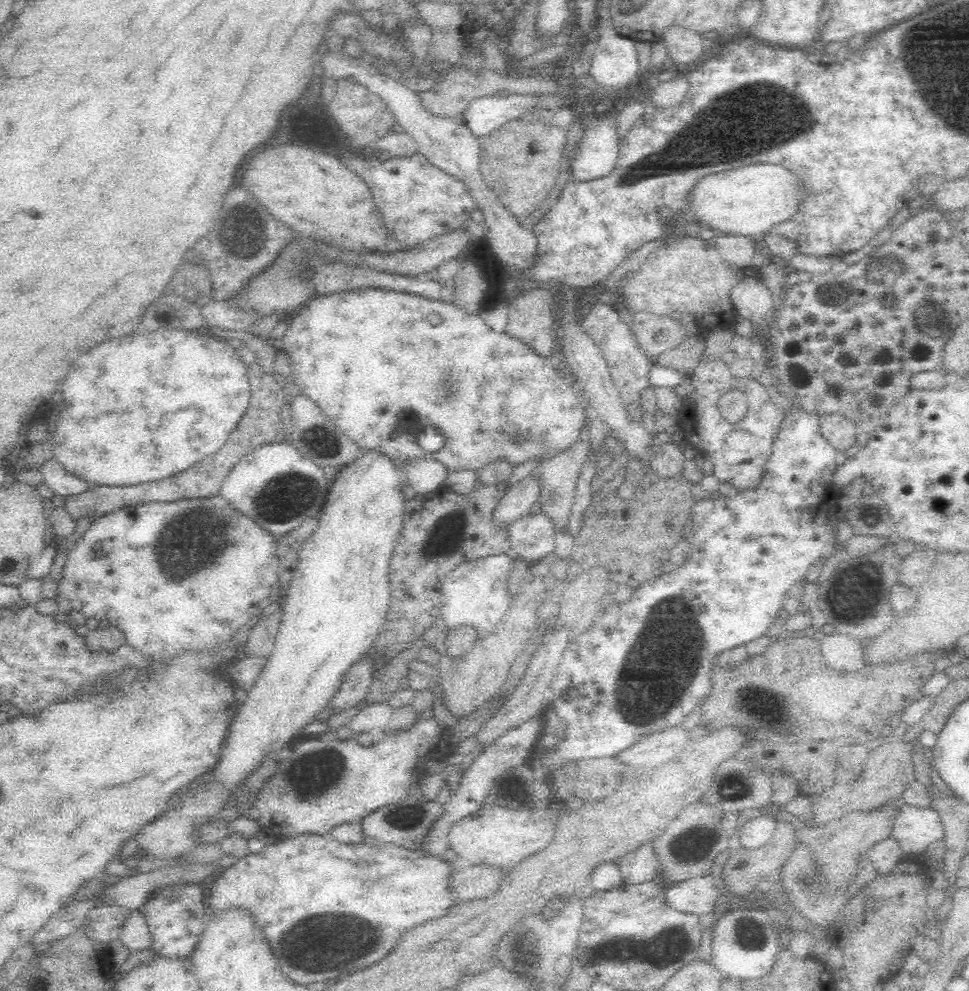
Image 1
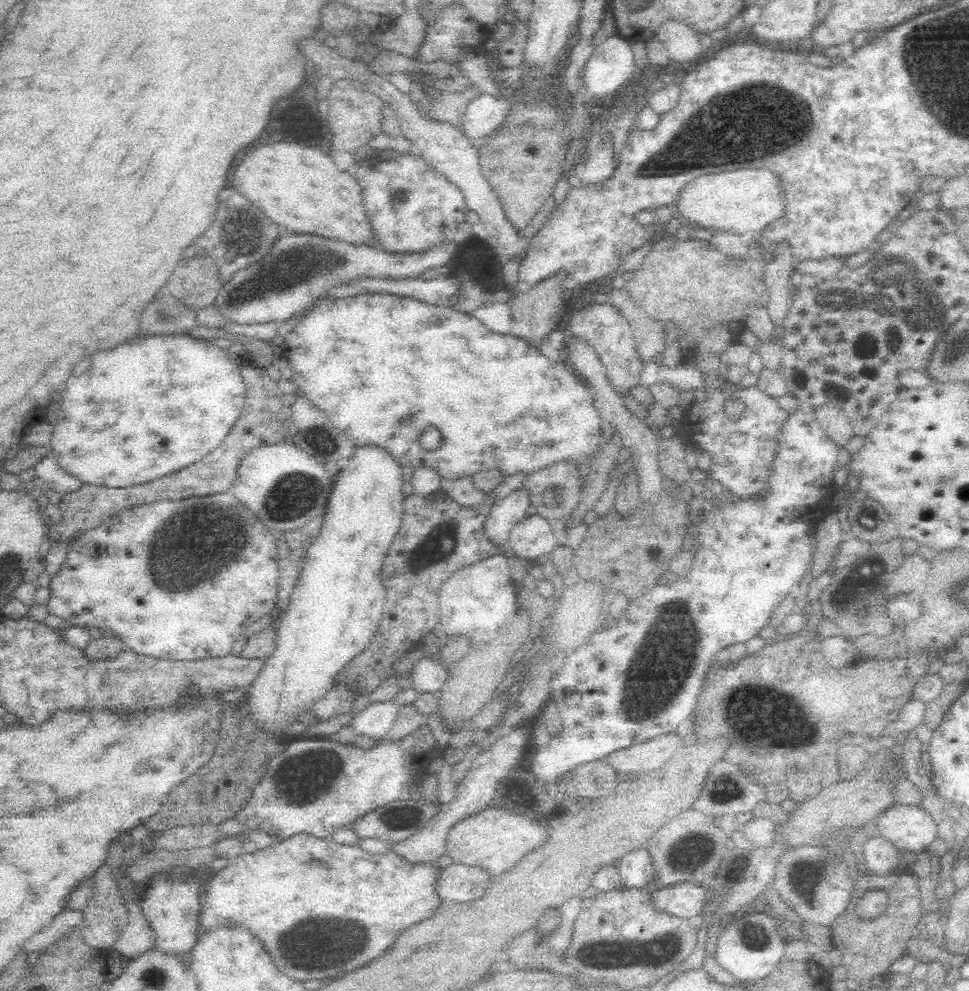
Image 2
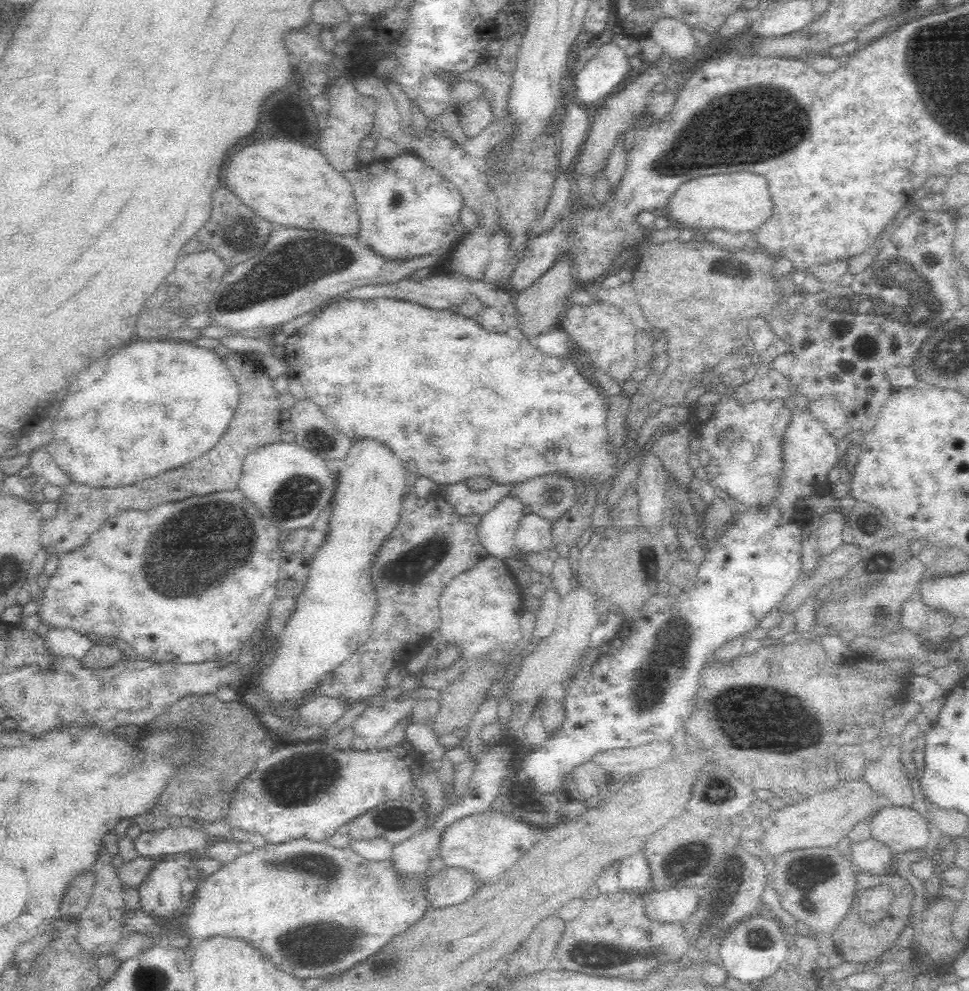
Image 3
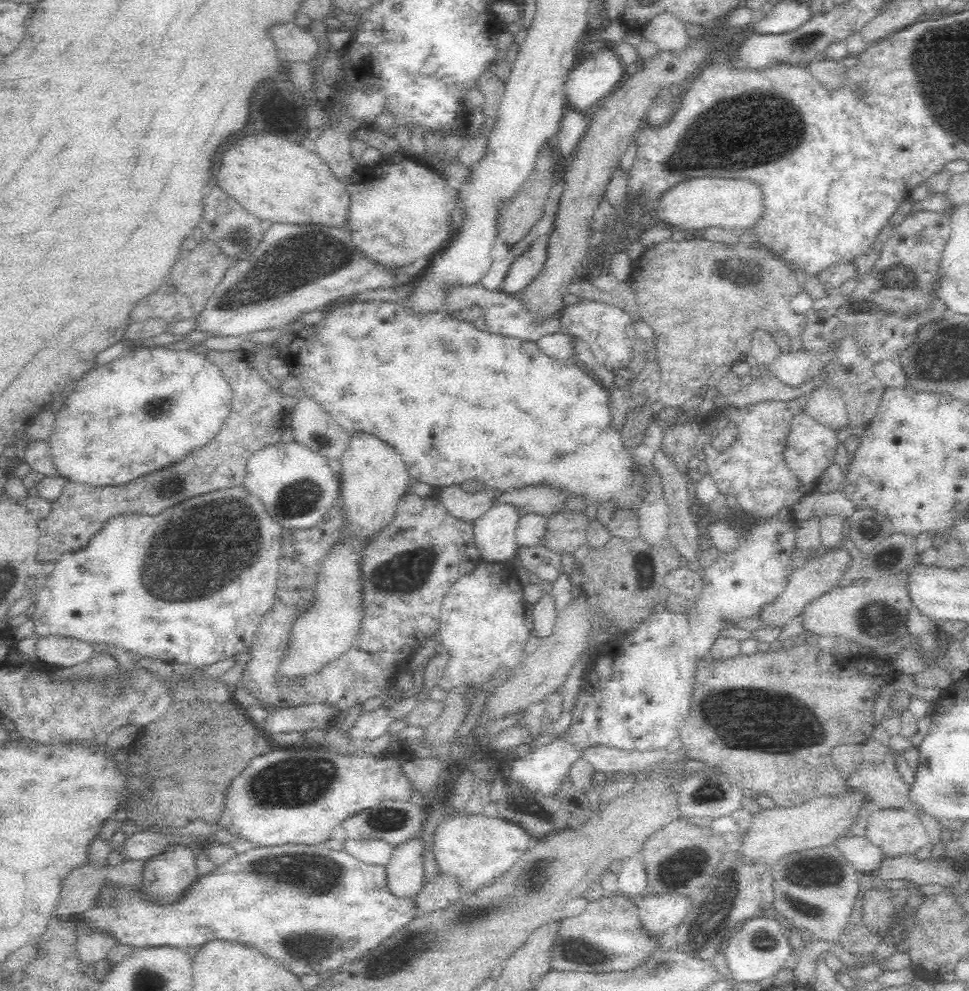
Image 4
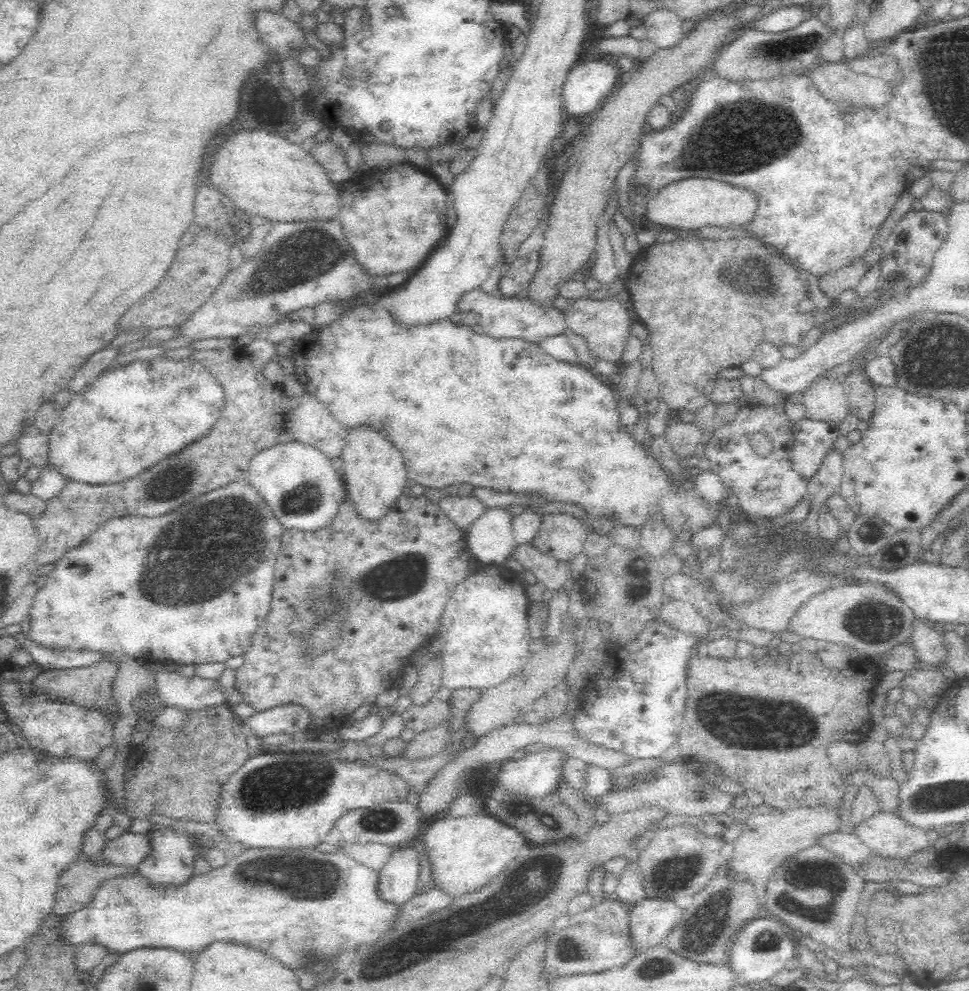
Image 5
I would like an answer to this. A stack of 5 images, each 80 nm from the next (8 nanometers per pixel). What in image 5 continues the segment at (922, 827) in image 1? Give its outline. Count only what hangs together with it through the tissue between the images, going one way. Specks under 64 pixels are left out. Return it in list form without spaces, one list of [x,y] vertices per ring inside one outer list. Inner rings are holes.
[[[878,811],[860,823],[856,836],[884,858],[906,858],[926,849],[934,839],[929,830],[913,824],[906,814],[888,811]]]

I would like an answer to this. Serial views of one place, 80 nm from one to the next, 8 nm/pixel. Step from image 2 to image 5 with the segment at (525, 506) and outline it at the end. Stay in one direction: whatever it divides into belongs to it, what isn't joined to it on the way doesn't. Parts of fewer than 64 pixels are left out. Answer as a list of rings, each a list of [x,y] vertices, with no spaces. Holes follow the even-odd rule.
[[[506,507],[487,508],[468,528],[469,549],[473,555],[484,563],[504,563],[513,558],[518,545],[513,535],[512,512]]]

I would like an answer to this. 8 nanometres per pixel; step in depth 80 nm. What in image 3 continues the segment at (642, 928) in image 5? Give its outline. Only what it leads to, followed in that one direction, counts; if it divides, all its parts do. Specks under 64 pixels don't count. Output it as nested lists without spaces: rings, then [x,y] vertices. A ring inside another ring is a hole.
[[[668,888],[646,894],[646,912],[658,920],[686,920],[696,912],[698,902],[700,896],[694,888]]]

